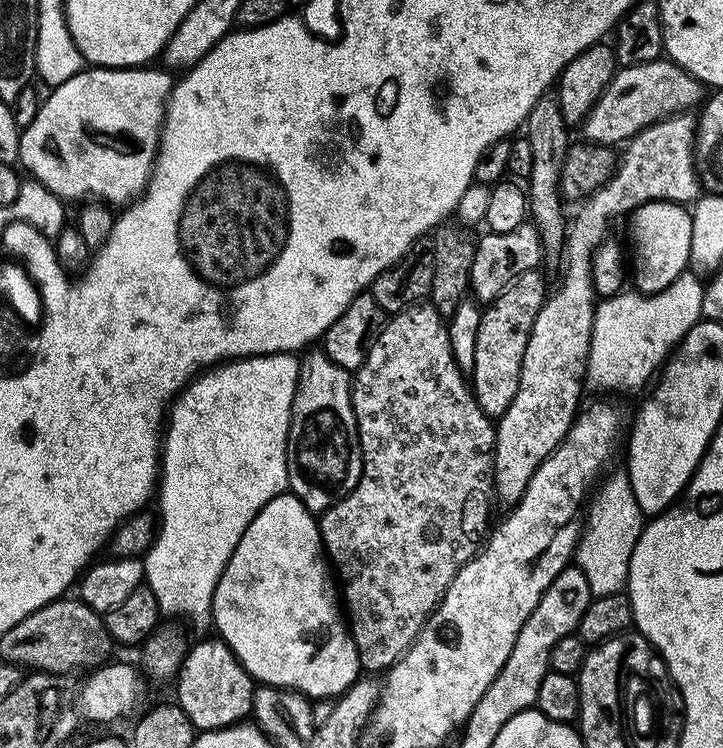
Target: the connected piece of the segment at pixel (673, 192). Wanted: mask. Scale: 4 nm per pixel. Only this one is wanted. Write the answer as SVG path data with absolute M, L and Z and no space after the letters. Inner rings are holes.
M690 114L665 117L650 126L642 128L631 138L615 170L606 184L604 171L611 166L614 152L601 145L576 143L569 149L564 160L566 180L570 182L570 192L566 194L572 202L578 201L572 210L579 219L587 219L591 212L605 212L608 216L630 214L648 203L671 203L686 206L700 195L699 176L695 167L695 132L697 119ZM596 160L596 168L588 168Z

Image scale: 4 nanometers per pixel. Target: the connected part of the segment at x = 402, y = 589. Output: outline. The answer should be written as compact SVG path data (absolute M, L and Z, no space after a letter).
M420 302L415 306L409 306L403 312L395 313L385 323L384 329L381 330L379 338L377 338L374 346L370 350L370 354L366 358L363 366L354 374L356 380L350 388L350 395L352 398L352 409L356 415L356 429L358 430L358 438L360 439L360 449L362 450L362 462L364 469L360 475L358 486L347 496L344 500L340 500L333 508L327 509L319 517L318 523L320 525L320 539L322 541L323 551L326 553L327 559L330 561L331 567L334 569L335 575L338 577L338 588L342 593L342 608L346 613L346 623L352 633L352 640L356 644L358 650L358 658L360 659L361 669L368 674L376 674L372 672L383 673L385 670L391 669L392 665L404 655L405 652L411 648L413 642L416 640L416 635L419 634L424 628L424 624L428 621L429 616L436 611L440 604L440 600L446 594L446 590L450 586L450 582L454 582L454 578L458 574L458 570L462 570L462 566L466 566L476 557L476 553L481 551L482 545L485 543L486 537L489 535L490 528L488 529L488 511L491 510L492 504L494 505L494 489L496 486L496 479L494 478L494 454L496 453L496 424L493 421L488 421L488 416L483 412L482 404L479 399L474 395L473 389L470 387L469 381L466 379L465 373L461 372L460 367L454 362L454 354L452 353L452 343L448 337L448 325L445 317L441 316L437 308L432 307L431 303Z

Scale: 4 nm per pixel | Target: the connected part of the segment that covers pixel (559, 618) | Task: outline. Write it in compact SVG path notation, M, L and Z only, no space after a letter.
M571 567L565 572L557 571L554 582L546 590L546 594L542 594L530 618L526 618L514 642L514 650L510 650L510 658L506 658L506 666L502 666L498 678L488 688L487 694L480 699L480 708L488 711L488 720L492 726L502 725L514 718L514 714L531 709L535 705L538 686L542 686L542 678L550 670L553 650L557 644L579 629L582 614L586 614L589 604L594 599L579 567Z

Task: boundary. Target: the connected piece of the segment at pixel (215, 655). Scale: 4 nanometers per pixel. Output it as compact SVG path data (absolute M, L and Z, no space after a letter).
M219 638L204 640L193 648L191 645L180 668L180 675L175 677L175 684L176 696L180 699L177 700L178 707L184 711L189 725L200 732L231 728L251 713L254 681L228 645Z

